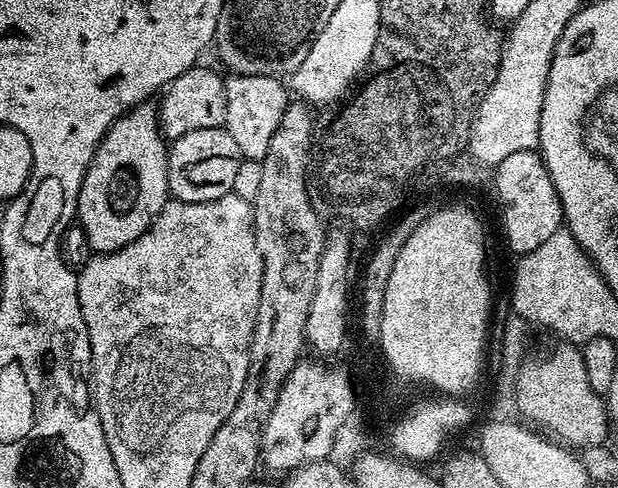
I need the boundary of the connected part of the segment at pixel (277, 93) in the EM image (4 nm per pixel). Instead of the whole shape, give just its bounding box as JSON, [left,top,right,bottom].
[223,74,291,160]

